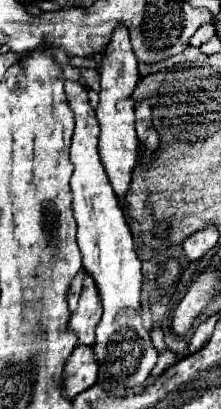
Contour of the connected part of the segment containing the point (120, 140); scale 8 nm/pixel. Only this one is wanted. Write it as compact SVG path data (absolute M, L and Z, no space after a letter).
M119 24L111 40L107 44L103 64L101 64L101 90L99 90L99 106L95 110L101 134L99 134L99 156L105 166L105 172L109 176L109 182L115 190L115 194L123 200L129 184L131 184L131 170L135 166L137 158L137 134L135 134L135 112L133 112L133 100L129 98L139 82L139 70L137 70L137 58L131 50L129 32L123 24Z

